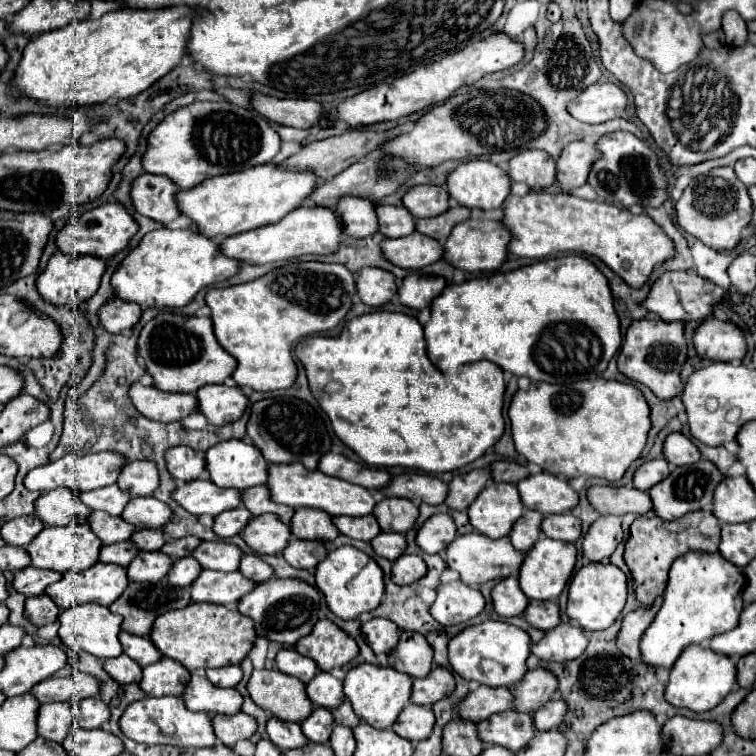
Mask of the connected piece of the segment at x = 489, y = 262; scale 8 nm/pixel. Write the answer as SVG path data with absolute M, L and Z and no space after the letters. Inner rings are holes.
M465 220L453 226L443 242L443 260L465 272L493 272L507 260L509 234L499 220Z

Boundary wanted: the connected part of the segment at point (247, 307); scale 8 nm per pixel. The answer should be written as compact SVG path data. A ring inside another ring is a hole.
M289 262L253 282L211 288L205 294L205 302L211 308L213 330L221 348L237 360L233 372L237 386L249 386L257 392L289 388L297 378L297 366L291 356L293 342L343 322L355 290L353 274L345 266L321 262Z

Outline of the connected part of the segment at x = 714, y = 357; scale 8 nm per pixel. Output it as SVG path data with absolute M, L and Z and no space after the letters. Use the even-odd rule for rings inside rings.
M705 318L699 324L693 334L693 344L697 356L711 362L737 364L747 354L743 330L733 322L723 322L717 318Z

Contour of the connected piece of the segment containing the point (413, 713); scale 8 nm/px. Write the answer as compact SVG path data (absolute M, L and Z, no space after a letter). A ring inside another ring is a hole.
M407 704L391 728L395 730L397 736L401 736L409 742L419 742L431 734L433 724L435 724L435 716L433 716L431 708Z

